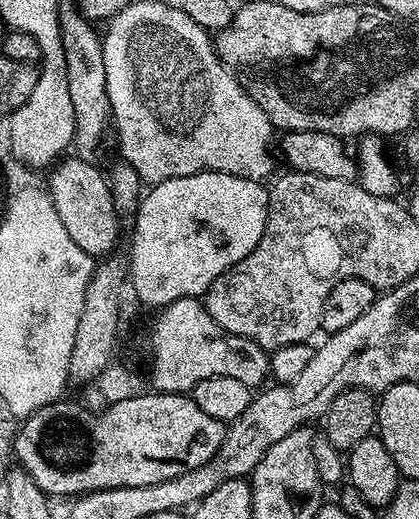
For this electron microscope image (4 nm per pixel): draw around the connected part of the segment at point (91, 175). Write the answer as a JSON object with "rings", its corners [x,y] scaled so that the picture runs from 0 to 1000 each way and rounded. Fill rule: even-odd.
{"rings":[[[186,299],[153,301],[119,328],[117,370],[124,391],[136,399],[136,414],[146,414],[146,430],[155,430],[155,445],[165,445],[174,468],[222,499],[246,499],[284,464],[289,412],[274,403],[258,343],[232,320]]]}

